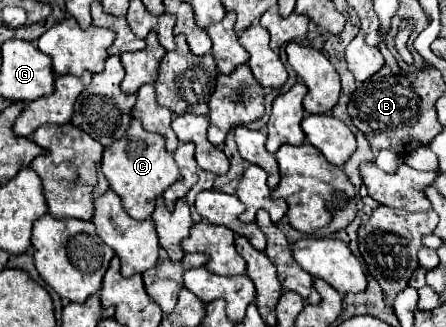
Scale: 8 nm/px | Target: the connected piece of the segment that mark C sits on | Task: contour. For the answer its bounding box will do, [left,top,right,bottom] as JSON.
[102,119,178,221]

